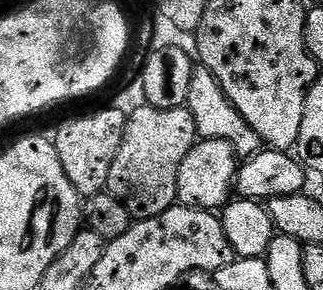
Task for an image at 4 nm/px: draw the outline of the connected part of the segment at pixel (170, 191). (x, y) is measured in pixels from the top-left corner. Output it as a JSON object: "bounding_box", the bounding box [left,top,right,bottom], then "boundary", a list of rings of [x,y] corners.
{"bounding_box":[107,106,197,220],"boundary":[[[142,106],[127,117],[125,138],[121,138],[121,150],[113,158],[113,170],[109,170],[107,191],[128,208],[132,217],[148,220],[165,210],[176,207],[177,170],[185,162],[185,154],[197,142],[195,119],[190,108],[157,110]]]}

